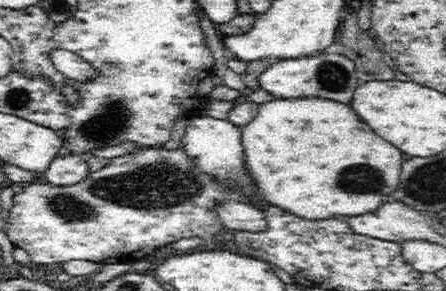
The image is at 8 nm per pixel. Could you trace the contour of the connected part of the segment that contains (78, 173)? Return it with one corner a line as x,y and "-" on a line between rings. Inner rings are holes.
73,153
65,157
56,156
45,171
47,182
54,186
78,184
88,174
88,163
86,163
86,160
81,155

